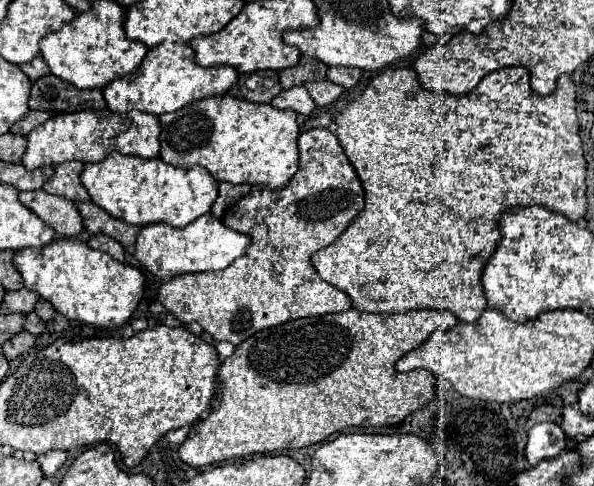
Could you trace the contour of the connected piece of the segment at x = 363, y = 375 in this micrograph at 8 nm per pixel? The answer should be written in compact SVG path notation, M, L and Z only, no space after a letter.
M356 309L320 317L306 317L264 329L236 347L218 371L222 401L204 421L190 427L178 455L192 467L208 467L234 457L268 453L280 449L300 449L324 441L328 435L348 427L396 425L406 415L424 407L436 389L436 377L430 371L398 373L394 363L418 347L436 329L448 329L458 319L440 309L412 309L408 313L360 313Z

